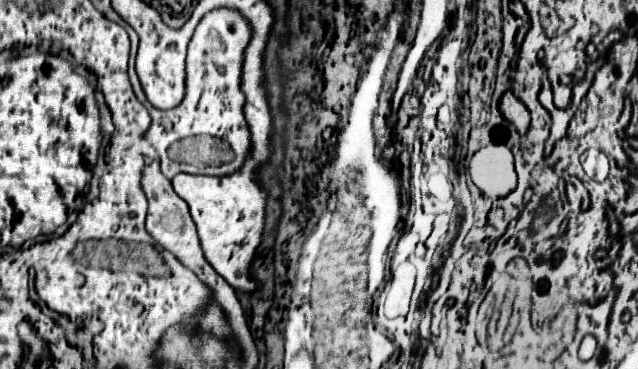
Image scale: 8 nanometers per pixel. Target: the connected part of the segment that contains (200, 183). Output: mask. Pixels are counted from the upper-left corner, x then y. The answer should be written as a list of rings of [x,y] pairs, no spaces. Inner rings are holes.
[[[258,81],[258,99],[246,99],[246,123],[250,129],[250,155],[244,161],[244,165],[232,173],[232,175],[190,175],[190,173],[178,173],[172,179],[172,187],[178,197],[182,197],[188,207],[190,215],[196,223],[198,237],[204,249],[204,255],[208,263],[236,289],[252,291],[256,283],[248,277],[248,265],[254,257],[256,247],[260,245],[260,235],[264,227],[264,205],[266,205],[266,191],[258,185],[254,169],[260,165],[260,161],[268,159],[270,153],[270,113],[268,113],[268,101],[266,91],[262,83]]]

